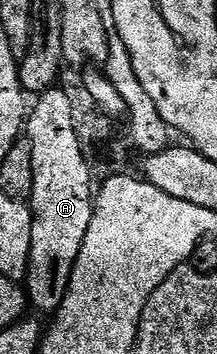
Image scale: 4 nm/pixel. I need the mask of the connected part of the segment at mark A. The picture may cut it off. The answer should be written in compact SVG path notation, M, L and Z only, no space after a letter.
M54 87L36 98L37 106L29 117L27 136L31 143L31 167L35 171L35 187L31 198L33 226L31 227L31 255L29 271L25 274L23 288L27 301L41 313L56 314L65 298L67 284L67 257L65 261L65 241L80 242L87 239L87 227L91 227L91 215L95 198L91 195L90 159L85 158L87 149L81 145L76 134L72 105L65 91Z

